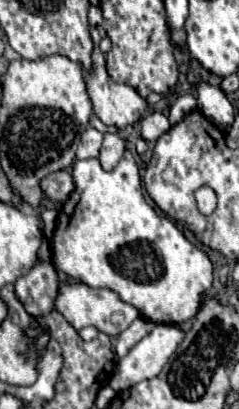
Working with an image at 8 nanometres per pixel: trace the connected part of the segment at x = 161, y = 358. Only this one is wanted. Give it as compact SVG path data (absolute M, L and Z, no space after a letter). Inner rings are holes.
M156 325L154 331L134 345L126 357L118 359L110 387L114 391L124 391L140 381L156 377L184 337L186 331L178 325Z

